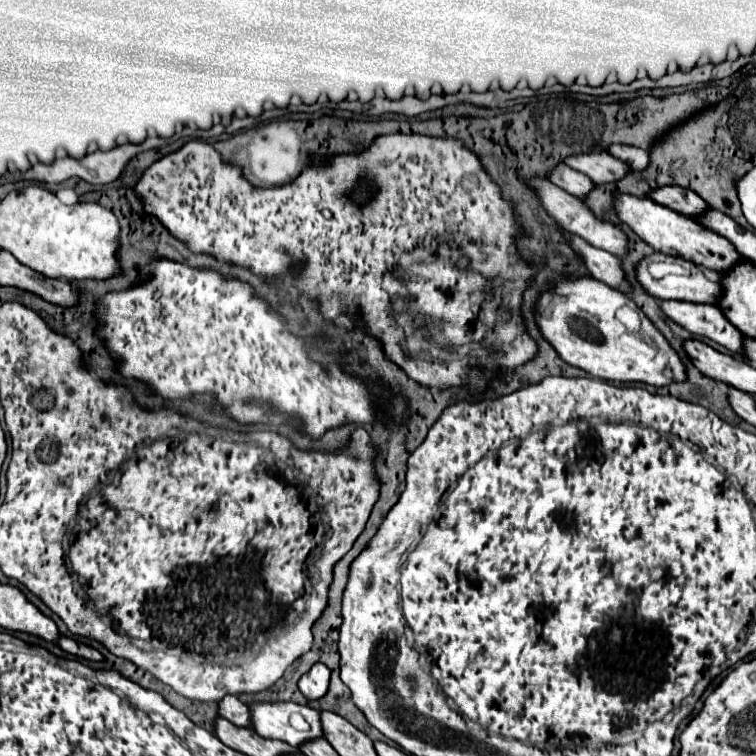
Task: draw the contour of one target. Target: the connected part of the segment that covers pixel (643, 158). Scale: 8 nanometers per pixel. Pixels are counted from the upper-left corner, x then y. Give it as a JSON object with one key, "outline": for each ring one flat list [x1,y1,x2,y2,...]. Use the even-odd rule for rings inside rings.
{"outline":[[614,143,608,147,608,153,618,157,620,161,624,161,632,171,642,171,648,165,648,151,632,147,632,145]]}

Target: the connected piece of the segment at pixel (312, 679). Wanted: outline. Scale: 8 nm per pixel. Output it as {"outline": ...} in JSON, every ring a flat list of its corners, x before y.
{"outline":[[314,663,312,669,300,677,298,687,306,699,320,699,328,691,330,669,324,663]]}

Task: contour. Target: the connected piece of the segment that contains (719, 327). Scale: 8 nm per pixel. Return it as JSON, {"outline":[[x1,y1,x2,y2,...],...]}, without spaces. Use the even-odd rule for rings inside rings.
{"outline":[[660,301,660,309,668,319,688,329,696,337,708,337,730,351,742,353,742,333,724,317,716,305,688,301]]}

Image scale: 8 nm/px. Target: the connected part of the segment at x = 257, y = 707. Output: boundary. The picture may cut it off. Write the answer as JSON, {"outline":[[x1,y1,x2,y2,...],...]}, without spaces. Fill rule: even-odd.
{"outline":[[254,701,254,703,248,703,248,709,250,709,250,717,252,717,252,729,266,739,278,739,292,747,298,747,300,743,322,735,320,713,308,705],[292,713,300,713,308,721,308,725,310,725,308,733,300,733,290,727,288,719]]}

